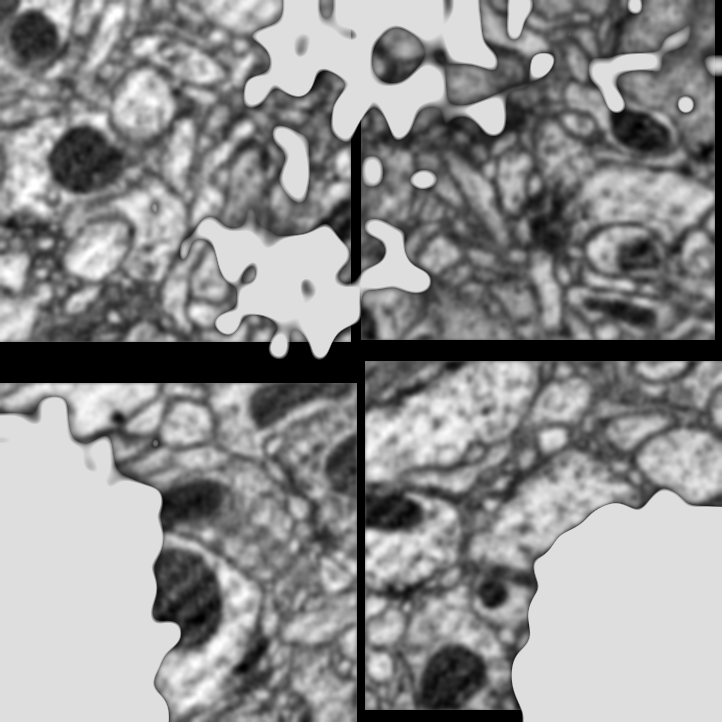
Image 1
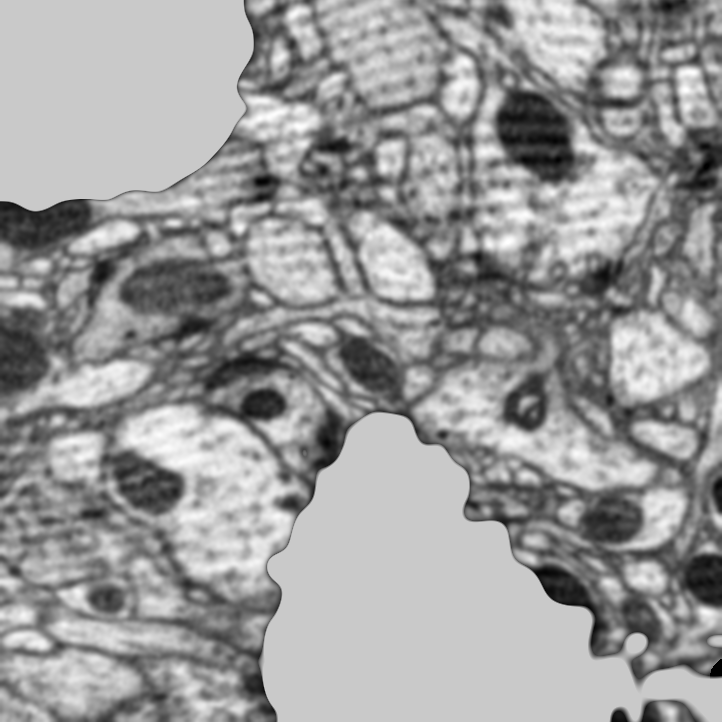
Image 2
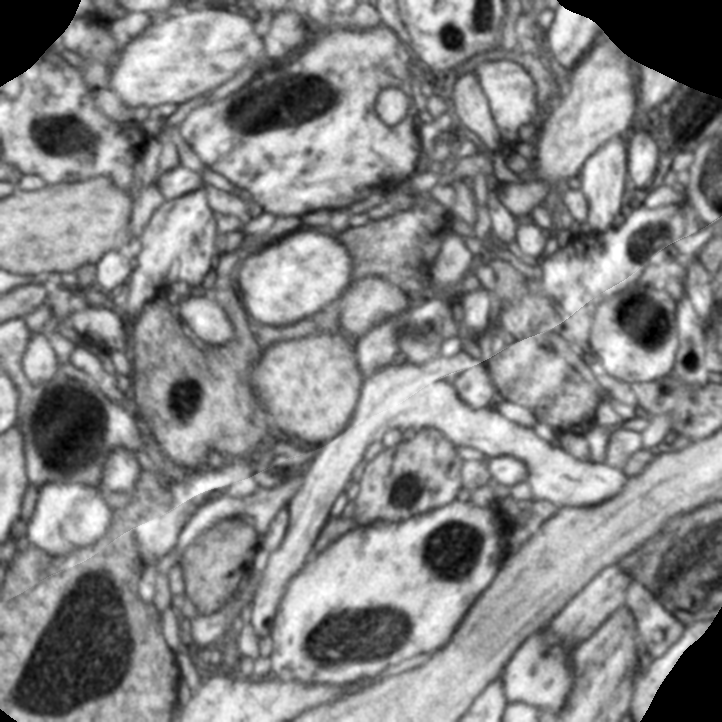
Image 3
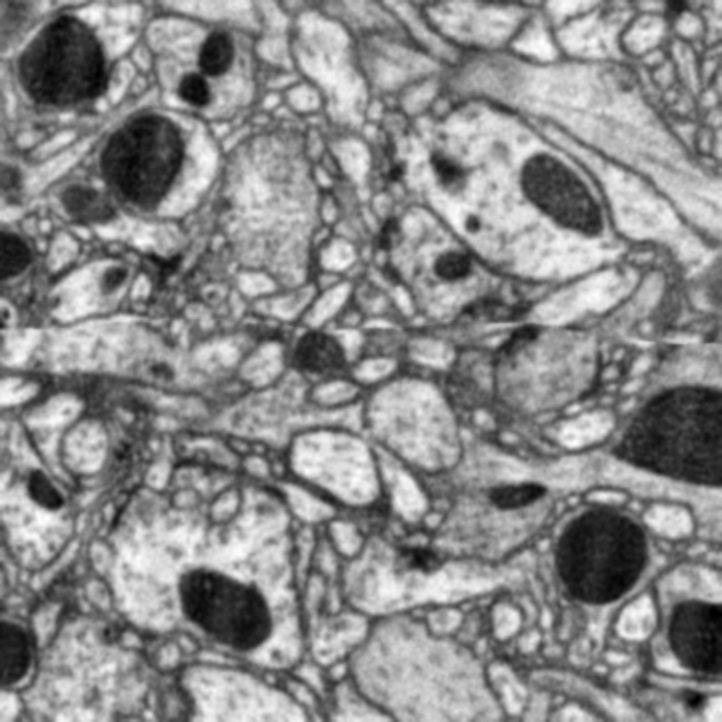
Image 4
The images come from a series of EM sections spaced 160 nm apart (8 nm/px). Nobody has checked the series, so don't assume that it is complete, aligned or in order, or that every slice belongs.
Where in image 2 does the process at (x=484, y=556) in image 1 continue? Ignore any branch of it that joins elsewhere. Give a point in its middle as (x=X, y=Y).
(x=539, y=172)

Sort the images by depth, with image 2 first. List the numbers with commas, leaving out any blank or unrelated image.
2, 4, 3, 1

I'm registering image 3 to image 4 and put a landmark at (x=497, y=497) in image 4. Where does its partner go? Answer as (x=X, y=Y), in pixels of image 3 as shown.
(x=183, y=404)

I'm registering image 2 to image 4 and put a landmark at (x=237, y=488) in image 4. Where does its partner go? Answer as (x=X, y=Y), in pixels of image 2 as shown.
(x=508, y=274)

